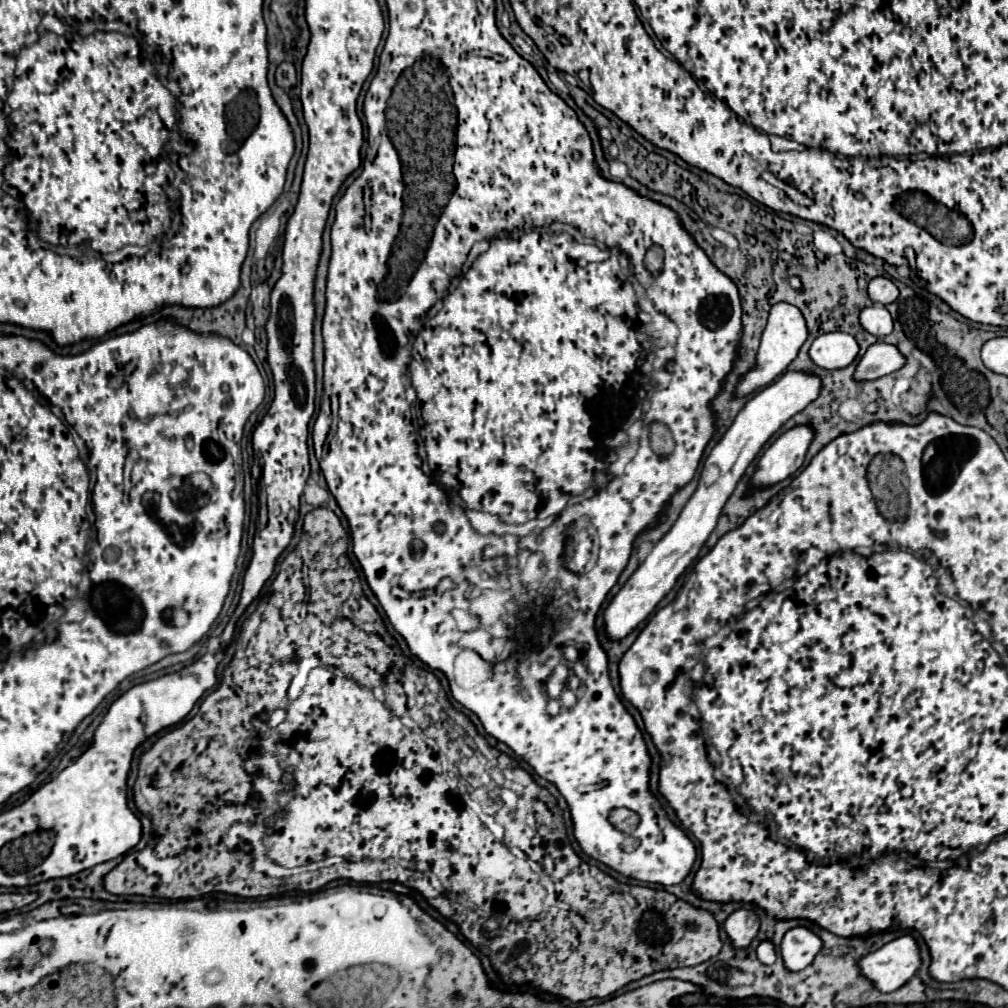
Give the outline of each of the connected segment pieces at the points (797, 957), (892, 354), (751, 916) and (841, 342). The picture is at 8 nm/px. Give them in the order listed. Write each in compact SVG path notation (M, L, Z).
M808 926L790 928L780 944L784 966L792 972L806 968L822 950L822 940Z
M876 342L866 350L864 358L858 362L856 380L876 380L900 370L904 364L906 358L894 344Z
M748 908L734 910L724 922L724 930L736 948L746 948L758 934L758 928L760 928L760 920L756 912Z
M830 332L818 336L810 346L810 358L826 370L850 366L860 352L854 336L846 332Z

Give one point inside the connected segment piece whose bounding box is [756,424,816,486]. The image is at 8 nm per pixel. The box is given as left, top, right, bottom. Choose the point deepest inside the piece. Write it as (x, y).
(785, 456)

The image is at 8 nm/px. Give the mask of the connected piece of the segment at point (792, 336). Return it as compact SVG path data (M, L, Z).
M778 302L770 308L770 316L768 316L768 324L762 332L762 340L760 340L760 348L758 348L758 366L750 372L750 376L744 376L736 388L736 396L746 396L758 388L768 386L776 376L780 376L788 364L798 356L798 350L802 348L802 344L808 338L808 328L806 328L806 320L802 316L802 312L788 304L788 302Z

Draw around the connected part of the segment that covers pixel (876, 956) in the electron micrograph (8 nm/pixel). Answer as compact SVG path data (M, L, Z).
M904 934L904 936L898 936L896 940L884 944L880 950L876 952L870 952L868 956L864 956L860 960L860 970L862 974L874 982L874 986L880 990L880 992L894 992L898 988L902 988L906 982L910 982L912 976L918 974L922 966L922 956L920 956L920 946L918 942L914 940L914 936L910 934Z

